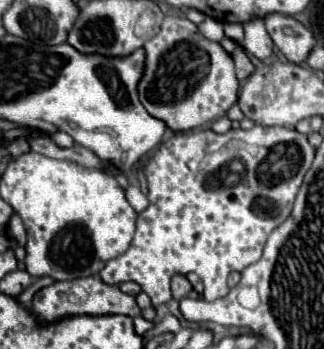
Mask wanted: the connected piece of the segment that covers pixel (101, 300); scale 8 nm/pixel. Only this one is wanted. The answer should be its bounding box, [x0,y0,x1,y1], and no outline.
[33,276,141,322]

